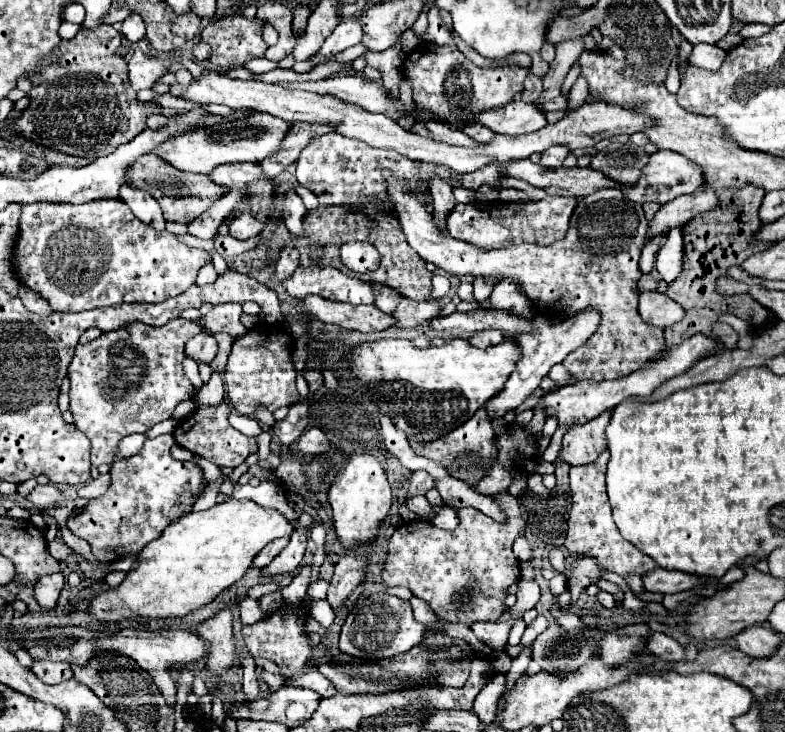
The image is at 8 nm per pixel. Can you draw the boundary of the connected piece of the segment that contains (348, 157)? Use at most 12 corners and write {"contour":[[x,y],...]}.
{"contour":[[336,132],[310,142],[296,178],[320,204],[378,198],[394,208],[380,168],[418,182],[452,172]]}

